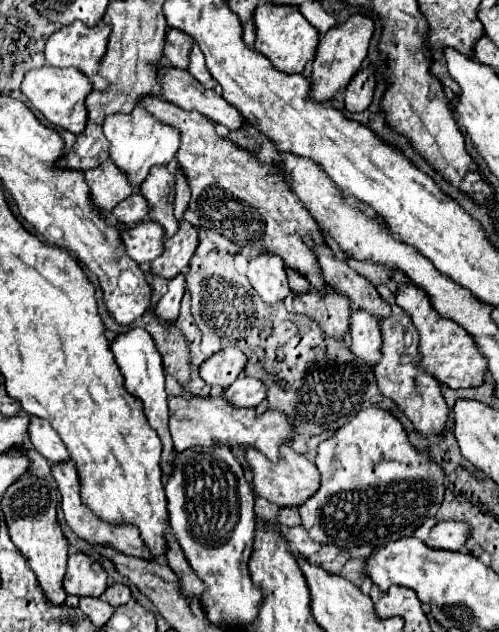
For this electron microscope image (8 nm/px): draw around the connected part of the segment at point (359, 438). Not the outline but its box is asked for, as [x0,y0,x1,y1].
[299,408,445,550]

